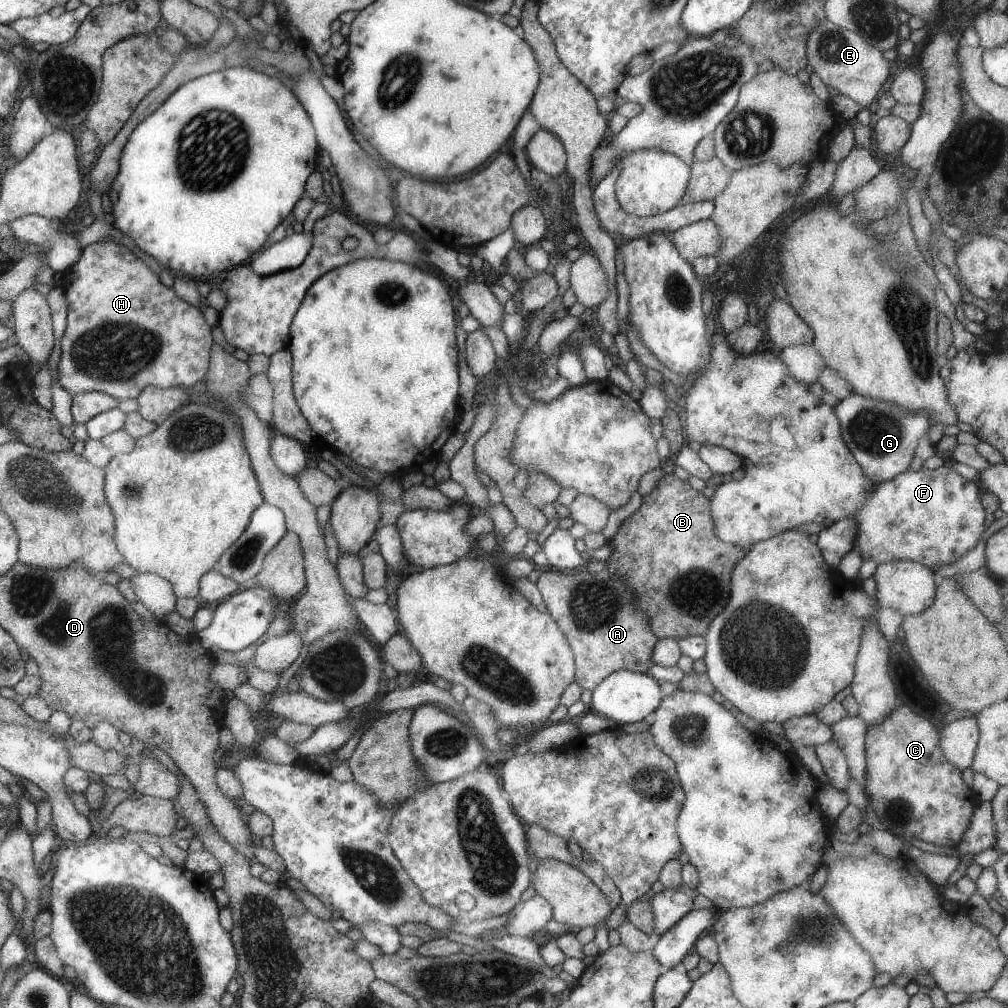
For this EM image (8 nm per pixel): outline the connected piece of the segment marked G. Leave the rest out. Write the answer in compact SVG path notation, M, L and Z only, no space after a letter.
M851 393L848 399L841 400L834 408L838 420L841 421L843 440L870 478L870 482L876 485L909 470L914 448L932 424L930 412L906 412L906 408L900 408L898 404L890 404L889 401L876 400L862 394Z

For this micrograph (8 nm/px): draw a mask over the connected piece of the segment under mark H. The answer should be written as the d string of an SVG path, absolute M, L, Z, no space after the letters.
M98 241L88 245L82 260L76 266L68 269L68 274L66 274L64 280L66 280L64 282L66 296L68 296L68 302L70 302L70 316L66 334L59 345L55 373L60 376L60 384L74 396L90 391L102 391L115 396L118 400L130 400L130 398L138 398L141 392L149 386L156 386L156 388L183 387L189 390L206 374L208 358L210 358L210 346L212 346L210 326L206 324L206 320L202 318L198 308L194 308L192 304L184 302L182 298L178 298L174 288L165 286L160 281L158 274L154 273L130 248L114 241Z

